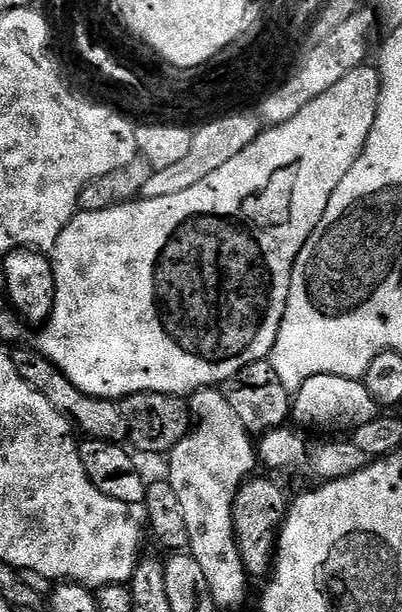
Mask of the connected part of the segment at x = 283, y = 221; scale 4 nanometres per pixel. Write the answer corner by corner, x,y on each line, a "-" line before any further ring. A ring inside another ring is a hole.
362,66
351,70
351,74
335,82
331,90
319,94
315,102
307,102
307,106
303,106
303,110
299,110
295,118
287,118
287,122
266,127
261,135
255,138
255,142
247,146
247,150
235,154
231,162
223,162
219,170
207,174
207,178
191,186
191,190
150,200
138,198
130,200
127,204
98,212
78,211
73,221
63,230
63,234
59,234
55,245
57,305
53,315
38,331
42,332
37,336
36,347
81,390
114,402
120,402
125,397
140,392
162,392
172,396
188,397
203,388
224,385
225,381
239,374
243,366
266,359
273,351
283,322
283,314
287,310
295,262
303,246
319,226
327,210
327,202
331,202
331,194
335,194
335,186
339,186
347,170
355,166
362,150
365,149
365,143
371,134
371,126
375,126
375,114
381,101
381,74
376,67
369,67

